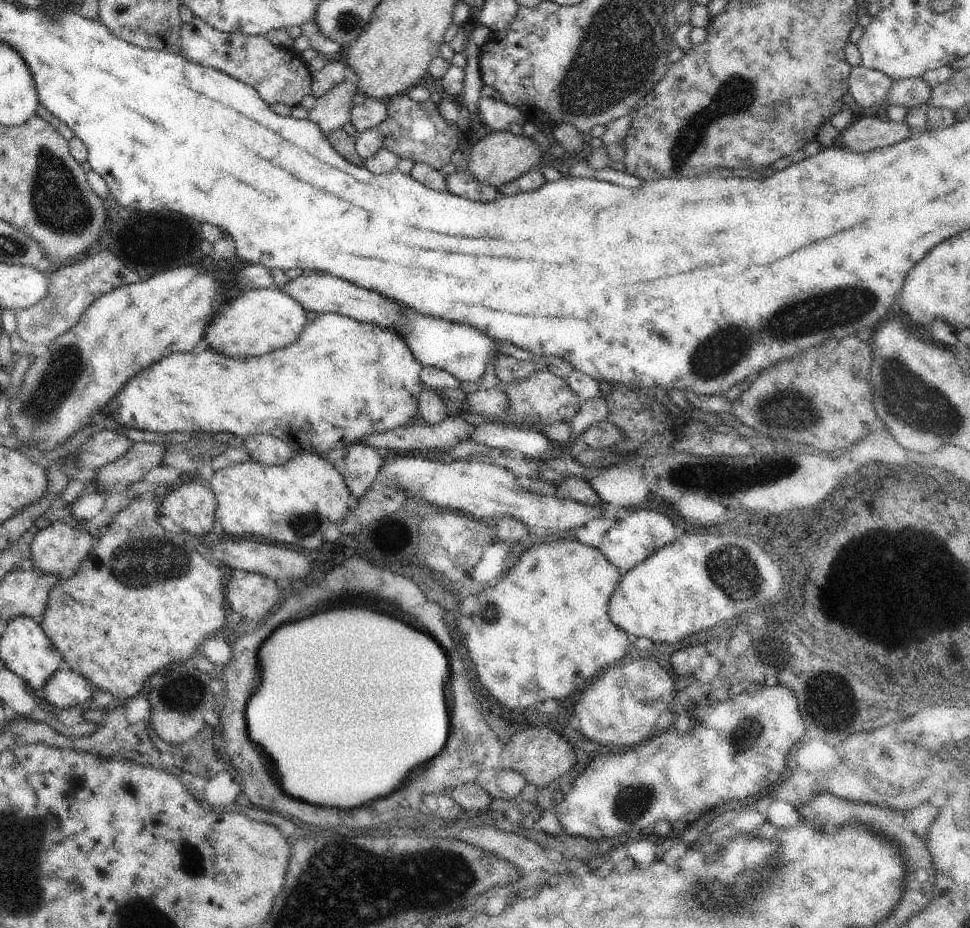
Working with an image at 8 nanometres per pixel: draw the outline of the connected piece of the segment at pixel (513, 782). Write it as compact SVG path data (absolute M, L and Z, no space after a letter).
M496 767L481 770L476 783L483 786L494 799L510 800L517 797L528 782L519 772Z

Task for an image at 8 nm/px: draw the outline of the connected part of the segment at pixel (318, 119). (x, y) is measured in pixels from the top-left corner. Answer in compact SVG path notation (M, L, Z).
M348 77L326 94L317 98L316 105L309 110L308 118L315 122L327 136L351 122L352 98L359 90L355 77Z

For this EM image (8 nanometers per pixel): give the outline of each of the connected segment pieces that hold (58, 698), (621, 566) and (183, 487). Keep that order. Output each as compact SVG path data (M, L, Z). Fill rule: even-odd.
M63 667L58 669L47 680L47 683L44 683L43 687L36 691L36 694L45 703L48 702L52 706L58 706L60 708L66 708L66 706L82 707L87 706L92 701L92 692L95 690L98 690L98 688L93 687L90 681L86 680L85 676Z
M642 506L620 514L614 526L606 532L604 540L600 542L600 546L597 548L602 552L602 555L606 556L606 560L610 560L624 575L631 568L658 552L659 548L673 542L677 534L674 522L666 514Z
M200 478L166 489L161 501L161 514L169 516L181 528L181 536L205 537L217 529L214 524L217 498Z

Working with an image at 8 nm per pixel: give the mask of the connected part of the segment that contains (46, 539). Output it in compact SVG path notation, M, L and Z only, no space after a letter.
M57 521L34 536L30 545L31 559L43 573L65 578L80 568L94 547L92 539L83 527L73 528Z

